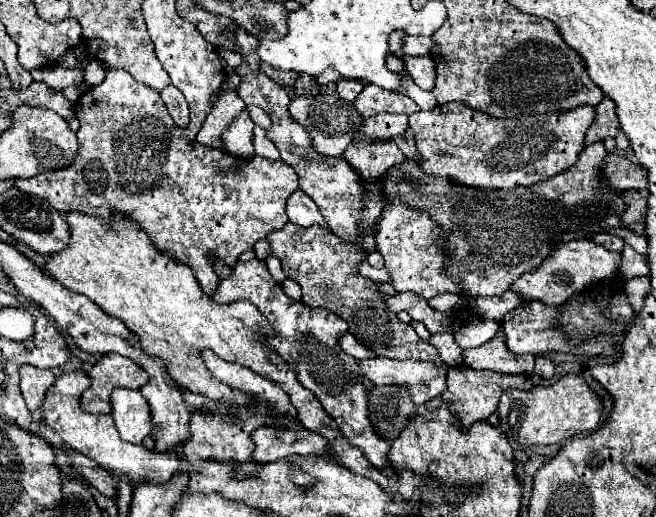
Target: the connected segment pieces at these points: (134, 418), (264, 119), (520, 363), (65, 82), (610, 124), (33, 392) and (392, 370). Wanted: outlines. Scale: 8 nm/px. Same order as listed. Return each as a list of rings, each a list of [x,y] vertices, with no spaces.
[[[124,387],[112,389],[112,419],[120,437],[128,443],[142,443],[142,439],[152,431],[152,413],[148,401],[140,391],[130,391]]]
[[[248,105],[246,109],[250,111],[250,117],[252,117],[252,121],[254,121],[256,125],[260,125],[260,127],[264,127],[266,130],[271,127],[271,119],[269,115],[264,113],[260,107],[256,107],[256,105]]]
[[[500,333],[482,347],[463,350],[462,358],[465,366],[476,369],[492,369],[508,375],[534,373],[534,355],[510,355],[504,347],[504,339]]]
[[[84,61],[84,65],[80,65],[80,69],[62,69],[62,67],[36,69],[36,71],[32,71],[32,77],[34,77],[34,81],[44,81],[46,85],[60,89],[70,103],[76,103],[80,97],[80,83],[84,79],[82,71],[86,65],[88,65],[88,61]]]
[[[604,97],[604,101],[596,105],[594,123],[586,131],[586,145],[590,145],[590,141],[604,141],[604,137],[616,137],[618,131],[620,125],[618,125],[614,103],[608,97]]]
[[[32,365],[20,367],[20,389],[30,411],[36,411],[42,407],[44,395],[54,381],[56,381],[56,375],[52,369],[38,369]]]
[[[364,359],[360,373],[376,385],[406,387],[416,405],[424,405],[440,397],[446,389],[446,375],[450,365],[436,365],[424,361],[392,361],[392,359]]]

